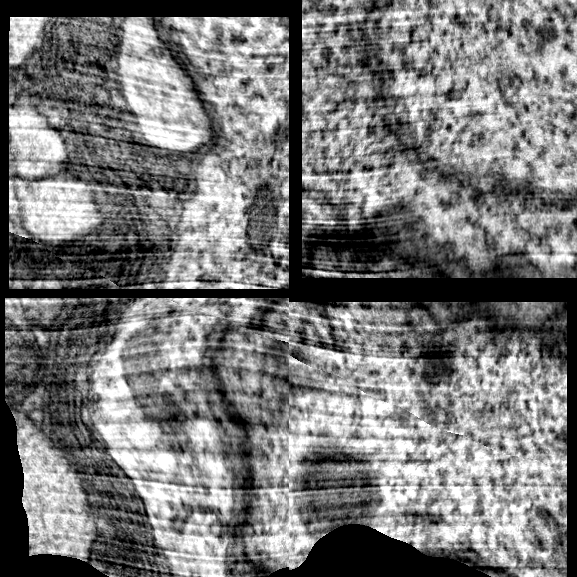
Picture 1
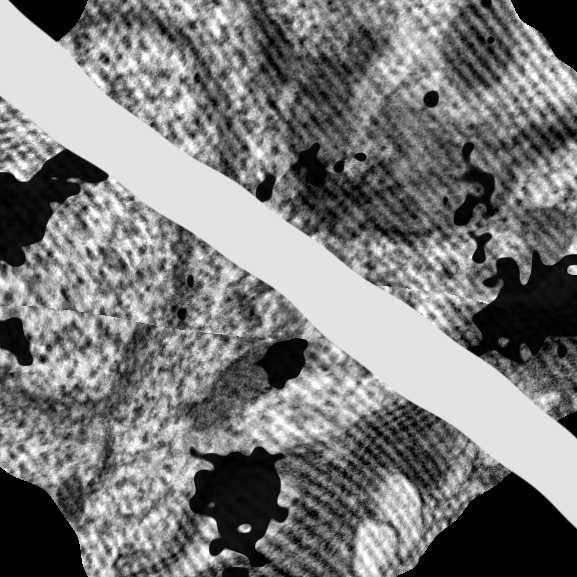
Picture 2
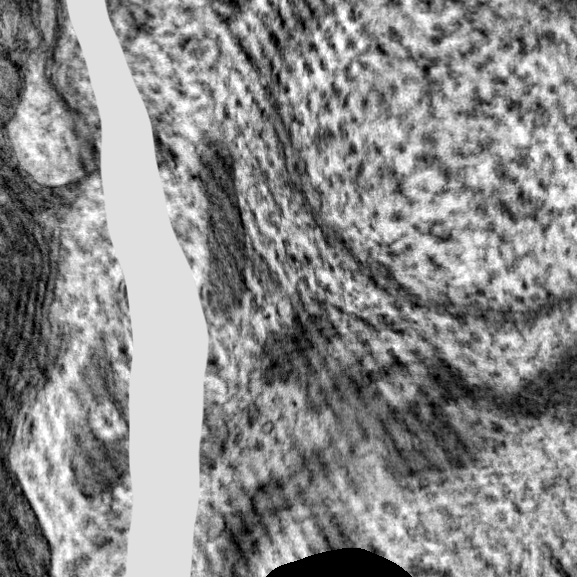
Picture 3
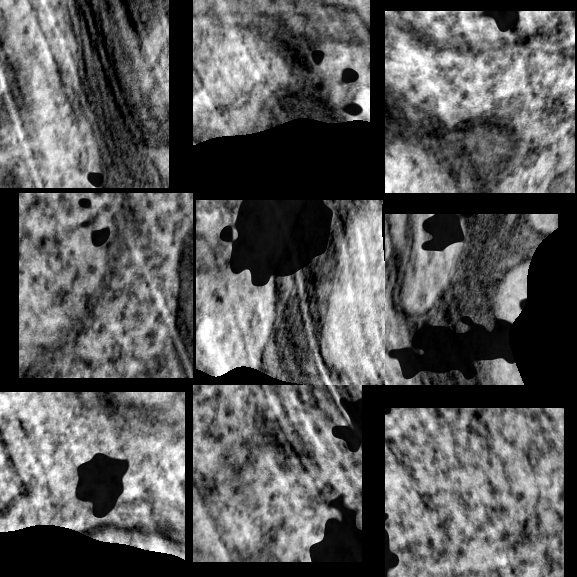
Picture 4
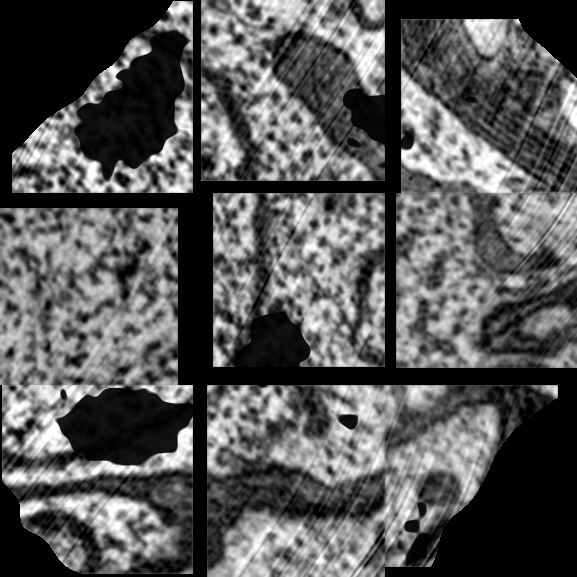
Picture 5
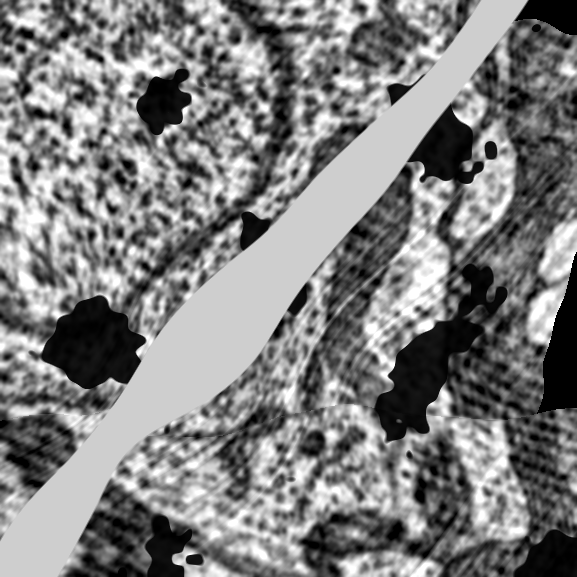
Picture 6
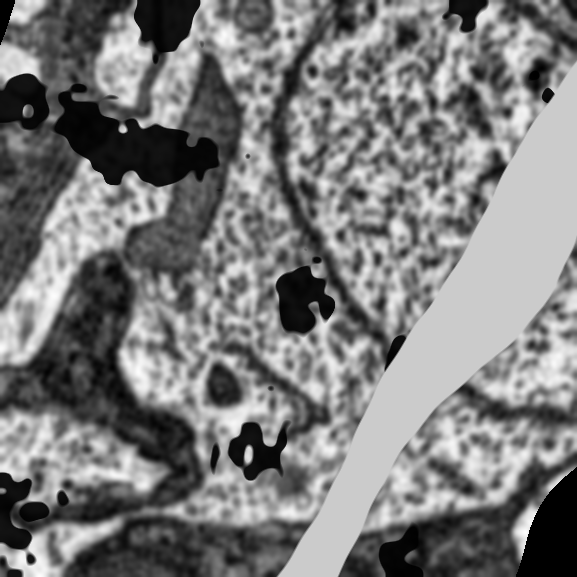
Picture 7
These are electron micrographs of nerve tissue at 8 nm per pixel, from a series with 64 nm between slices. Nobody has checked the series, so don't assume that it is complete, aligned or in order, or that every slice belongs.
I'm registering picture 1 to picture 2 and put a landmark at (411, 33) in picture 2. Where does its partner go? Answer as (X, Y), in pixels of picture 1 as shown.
(390, 444)

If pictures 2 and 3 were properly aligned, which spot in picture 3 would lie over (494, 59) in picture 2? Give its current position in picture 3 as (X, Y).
(319, 542)

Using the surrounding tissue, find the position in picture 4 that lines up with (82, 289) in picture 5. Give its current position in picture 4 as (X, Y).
(471, 512)

